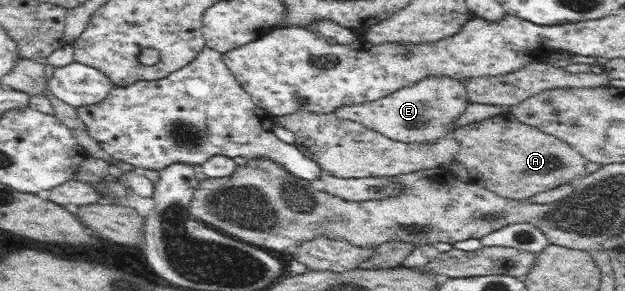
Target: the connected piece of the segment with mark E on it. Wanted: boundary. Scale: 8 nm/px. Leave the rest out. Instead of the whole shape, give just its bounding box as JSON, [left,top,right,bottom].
[334,75,469,143]

